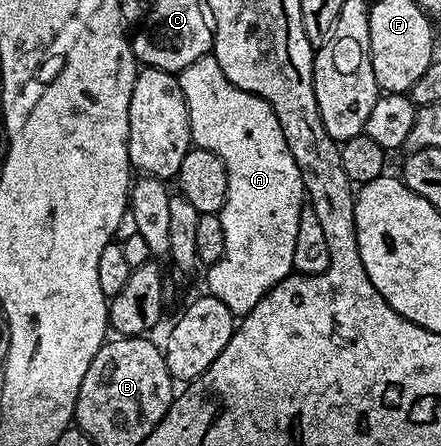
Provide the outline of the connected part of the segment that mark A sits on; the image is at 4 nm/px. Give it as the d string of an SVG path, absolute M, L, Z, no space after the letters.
M209 53L194 65L179 72L180 88L186 97L192 142L199 150L214 153L222 161L228 178L226 201L219 211L222 233L226 233L226 249L218 262L208 271L207 294L218 297L226 309L237 317L243 317L274 289L286 276L294 271L294 245L297 244L299 215L306 208L302 173L286 145L282 125L274 109L262 97L235 87L216 64L216 56Z

